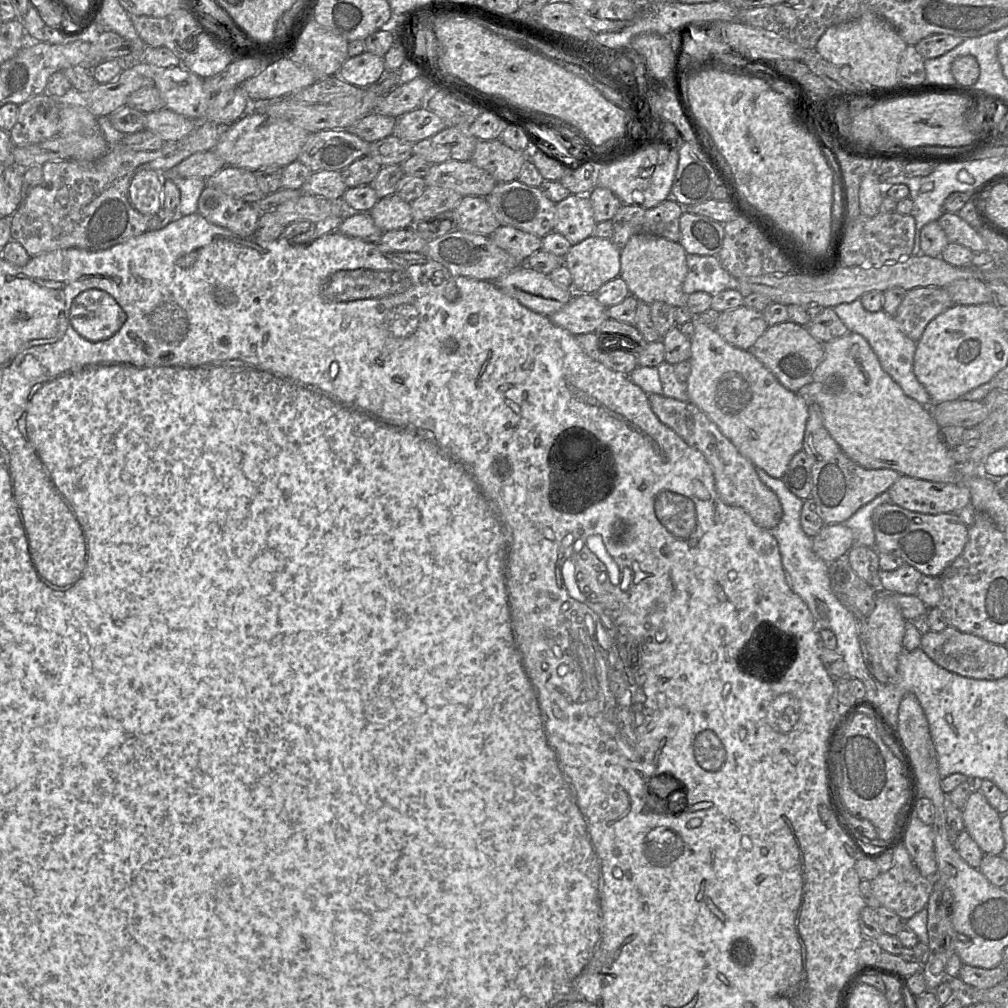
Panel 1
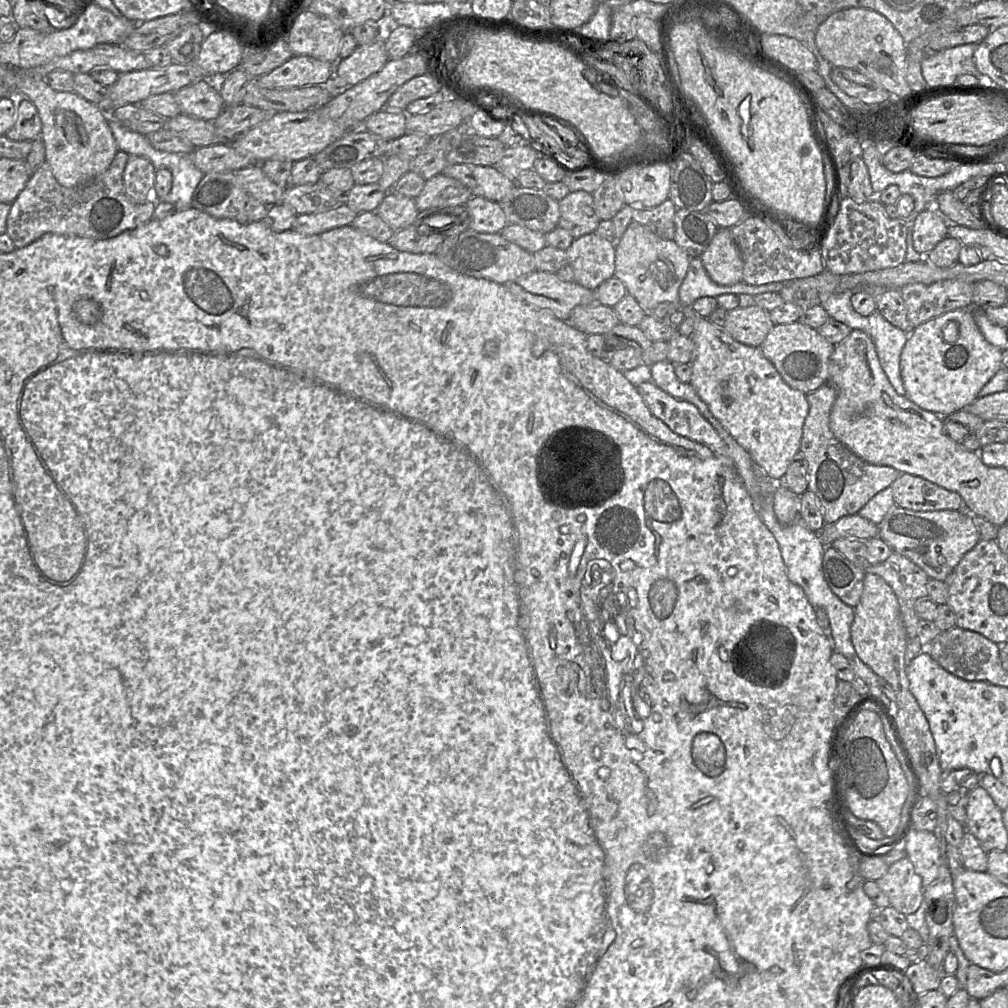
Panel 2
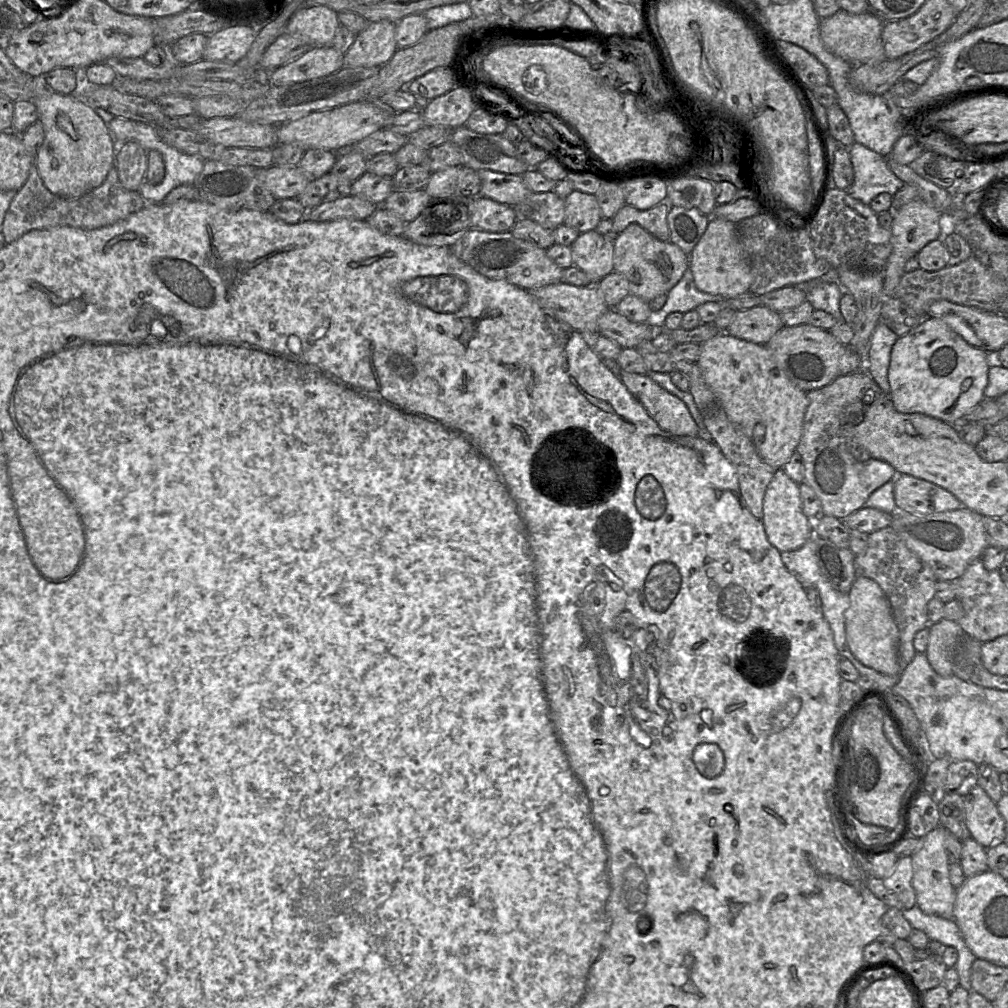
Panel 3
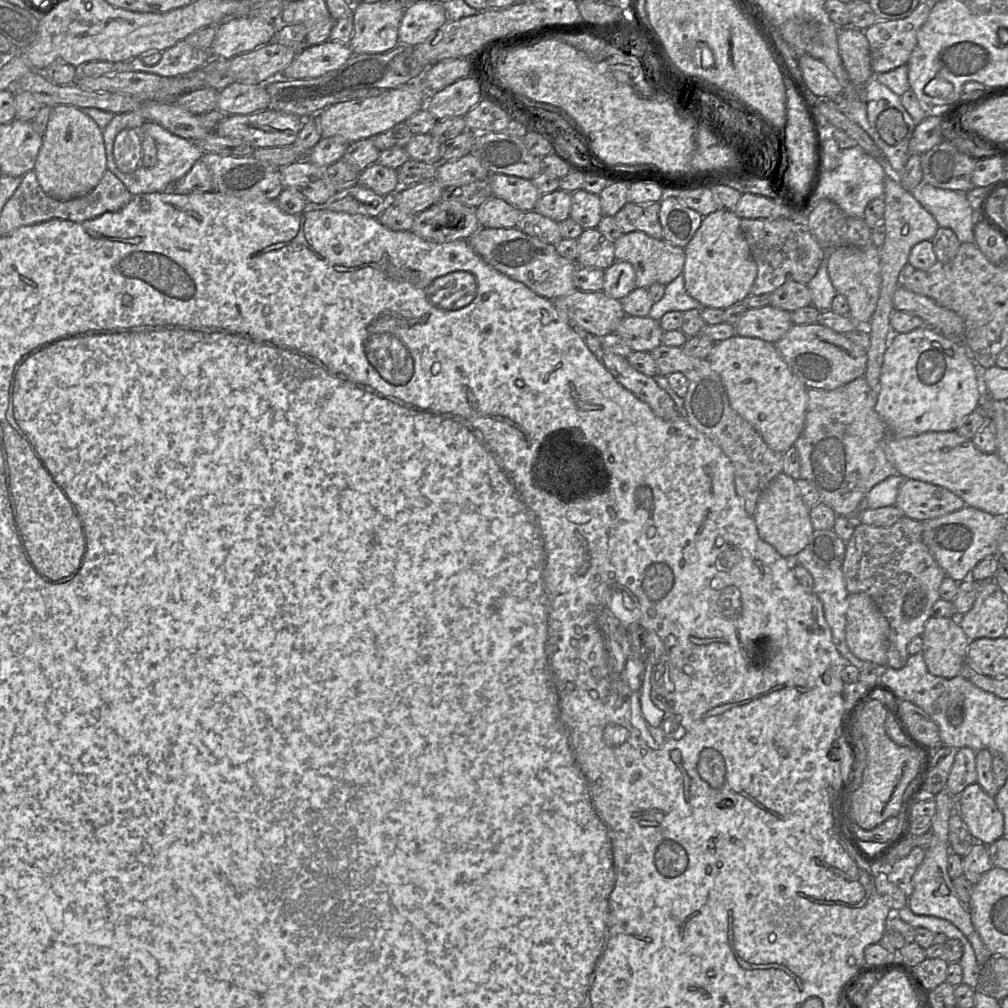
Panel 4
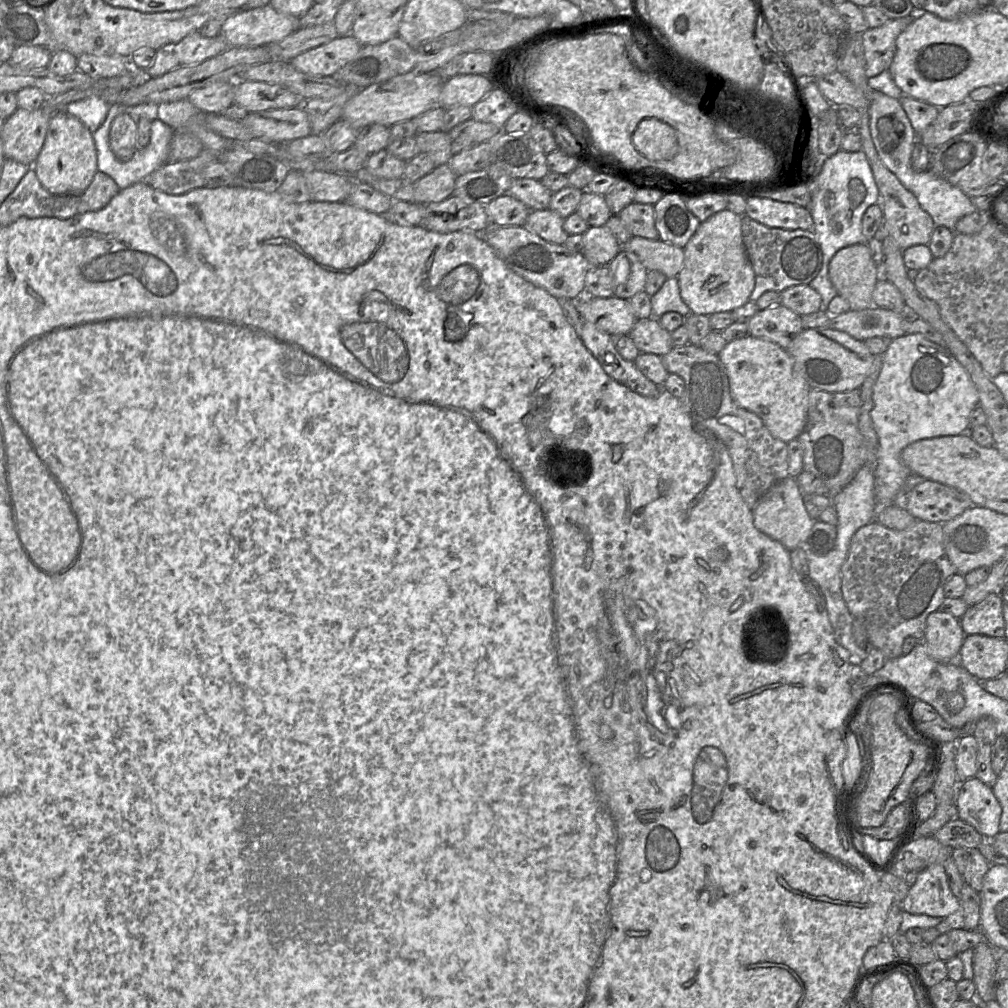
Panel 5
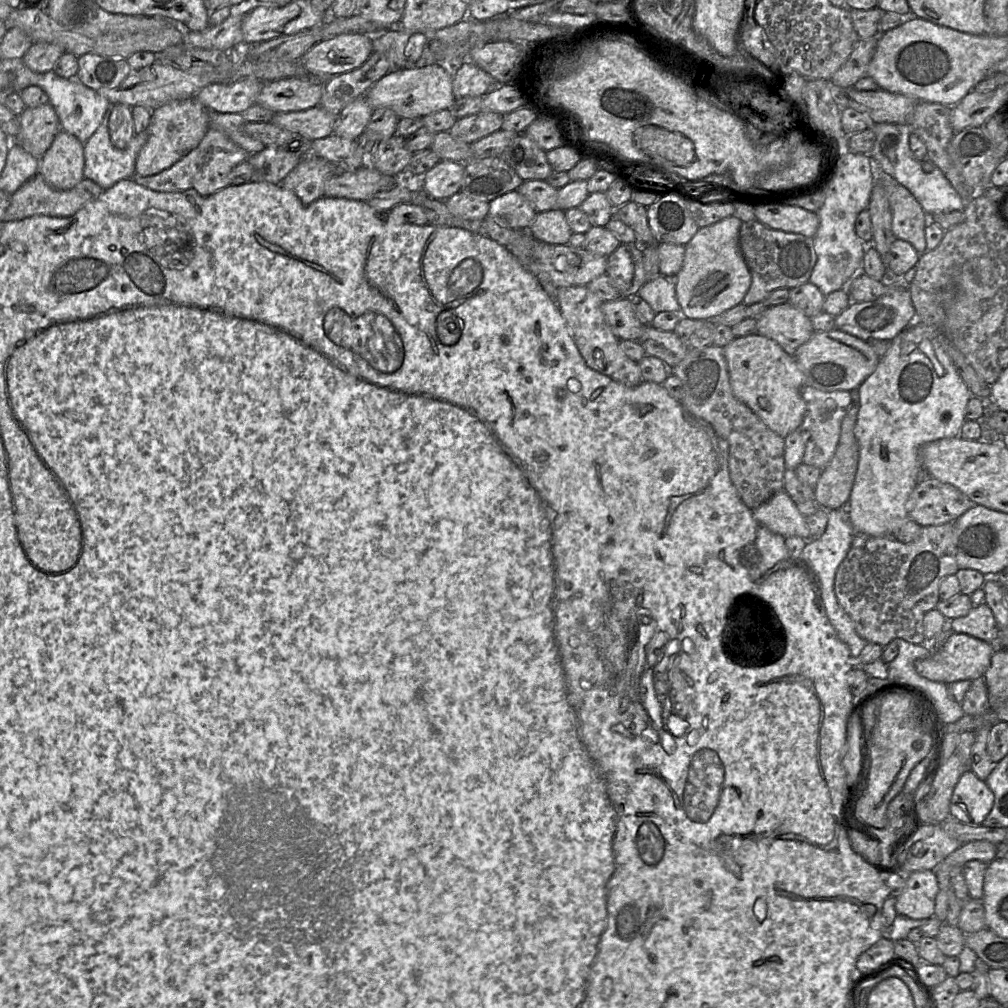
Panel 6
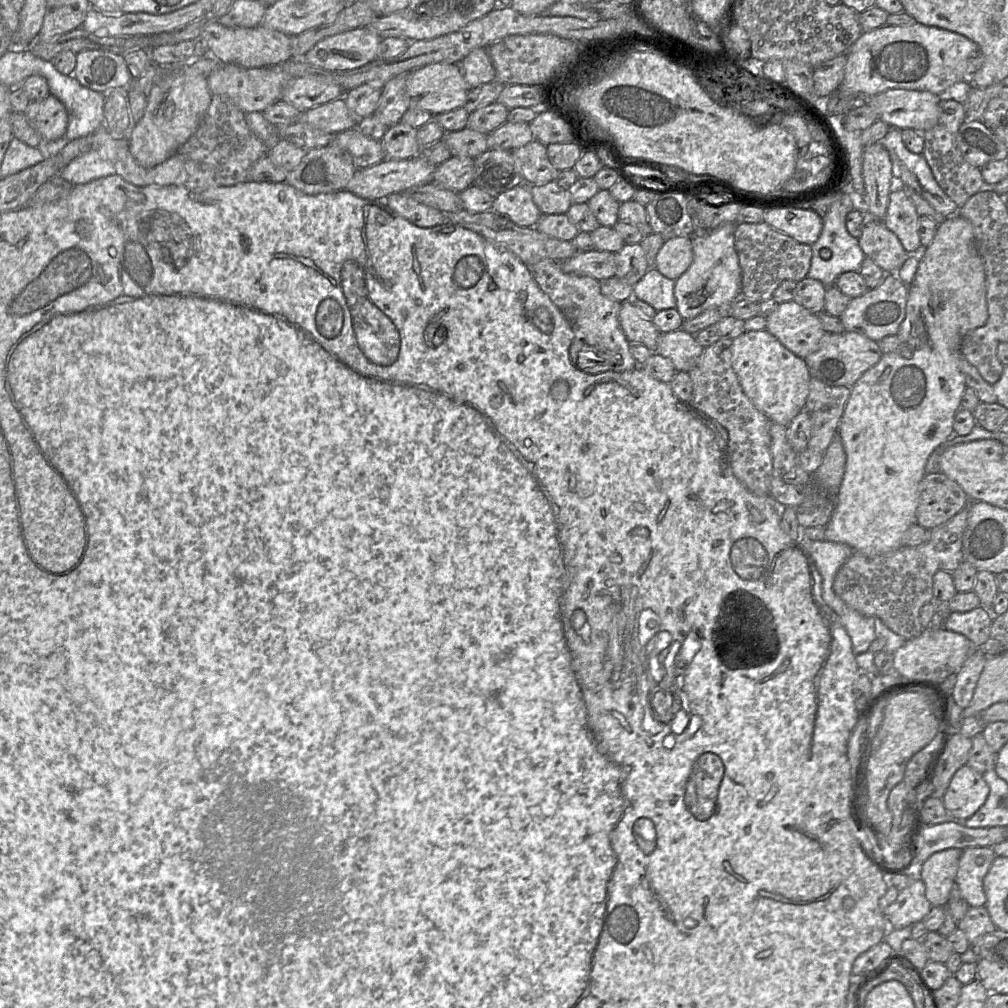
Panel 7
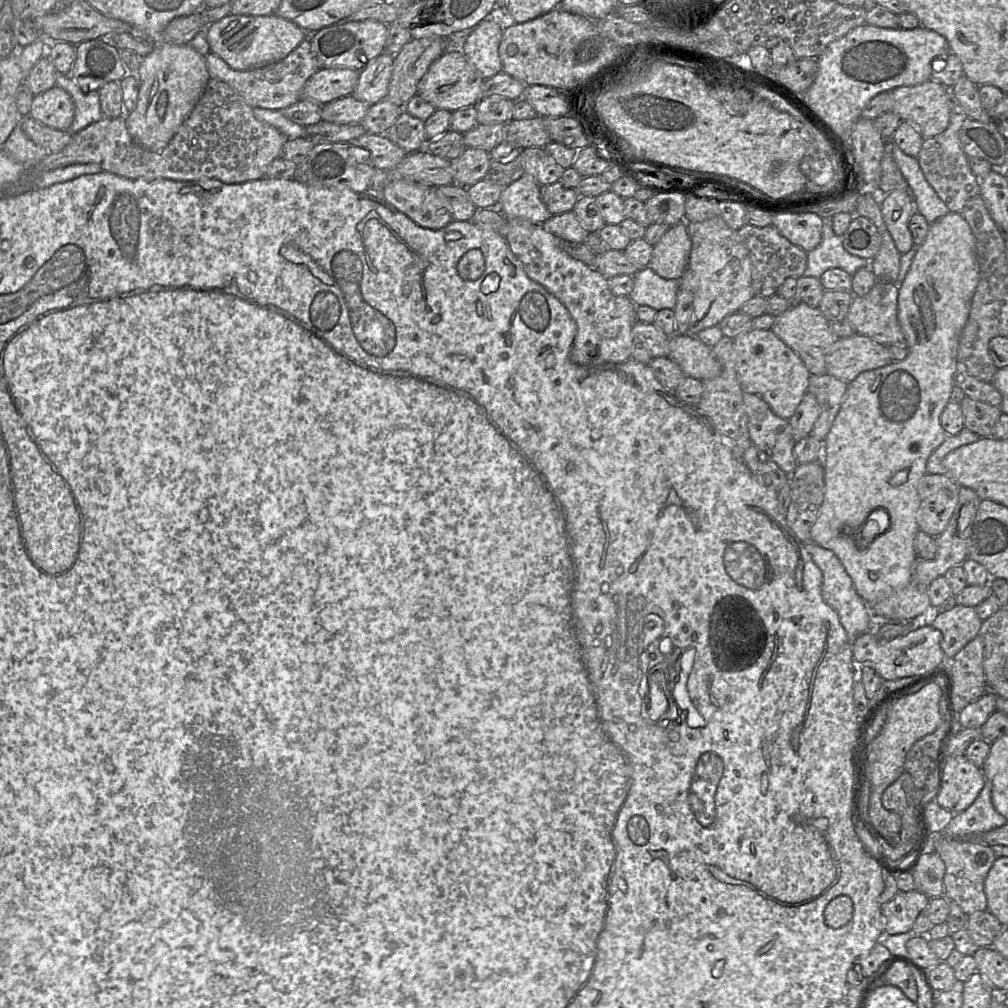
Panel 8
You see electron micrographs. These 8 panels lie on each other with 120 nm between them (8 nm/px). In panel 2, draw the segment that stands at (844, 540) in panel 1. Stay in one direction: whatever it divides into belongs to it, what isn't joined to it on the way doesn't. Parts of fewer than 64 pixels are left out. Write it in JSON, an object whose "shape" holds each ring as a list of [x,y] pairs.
{"shape":[[[858,514],[848,515],[840,518],[833,524],[824,524],[818,533],[823,544],[831,544],[840,538],[858,538],[862,541],[878,537],[879,526],[859,516]]]}

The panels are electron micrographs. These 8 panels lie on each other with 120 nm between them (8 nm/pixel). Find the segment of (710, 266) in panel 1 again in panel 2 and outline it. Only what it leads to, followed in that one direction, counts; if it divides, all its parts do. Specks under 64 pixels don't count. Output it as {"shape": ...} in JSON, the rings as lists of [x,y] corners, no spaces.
{"shape":[[[691,257],[688,272],[679,289],[679,300],[682,306],[692,306],[699,298],[717,298],[722,294],[747,294],[756,296],[768,292],[779,293],[785,284],[785,282],[772,282],[758,286],[740,282],[731,286],[718,285],[709,277],[701,258]]]}

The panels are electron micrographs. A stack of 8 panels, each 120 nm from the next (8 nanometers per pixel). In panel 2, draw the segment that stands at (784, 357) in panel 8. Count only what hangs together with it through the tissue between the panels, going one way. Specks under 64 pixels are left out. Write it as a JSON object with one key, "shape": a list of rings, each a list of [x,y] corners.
{"shape":[[[682,306],[679,311],[694,321],[694,358],[690,385],[707,404],[712,414],[727,429],[730,435],[764,469],[775,482],[784,477],[794,456],[800,451],[803,425],[809,412],[807,394],[791,388],[775,366],[762,354],[759,347],[751,347],[733,339],[724,329],[702,317],[692,306]]]}

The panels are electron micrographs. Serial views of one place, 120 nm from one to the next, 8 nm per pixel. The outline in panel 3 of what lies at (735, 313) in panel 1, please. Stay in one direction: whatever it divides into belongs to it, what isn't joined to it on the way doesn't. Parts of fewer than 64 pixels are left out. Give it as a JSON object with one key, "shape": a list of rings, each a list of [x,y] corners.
{"shape":[[[759,305],[736,312],[726,333],[759,345],[766,345],[784,327],[780,313]]]}

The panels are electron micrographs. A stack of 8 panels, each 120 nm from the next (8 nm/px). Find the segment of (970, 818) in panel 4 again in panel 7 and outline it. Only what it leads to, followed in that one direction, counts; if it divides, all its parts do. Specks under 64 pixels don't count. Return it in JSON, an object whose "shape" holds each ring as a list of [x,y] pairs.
{"shape":[[[966,764],[955,772],[941,800],[951,817],[963,822],[977,812],[988,794],[982,775]]]}

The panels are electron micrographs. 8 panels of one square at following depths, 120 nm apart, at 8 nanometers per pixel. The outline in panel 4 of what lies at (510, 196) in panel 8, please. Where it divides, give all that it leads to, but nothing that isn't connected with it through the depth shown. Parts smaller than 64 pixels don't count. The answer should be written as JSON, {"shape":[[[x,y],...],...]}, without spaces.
{"shape":[[[492,196],[476,207],[476,215],[481,227],[516,227],[523,212],[505,200]]]}

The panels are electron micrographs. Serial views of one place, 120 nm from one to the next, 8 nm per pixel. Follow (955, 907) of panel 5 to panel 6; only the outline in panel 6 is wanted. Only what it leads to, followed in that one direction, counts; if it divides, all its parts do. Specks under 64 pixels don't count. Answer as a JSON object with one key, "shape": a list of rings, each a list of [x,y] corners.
{"shape":[[[932,870],[906,874],[906,885],[896,898],[895,910],[898,915],[911,919],[928,919],[935,914],[935,897],[939,886]]]}

